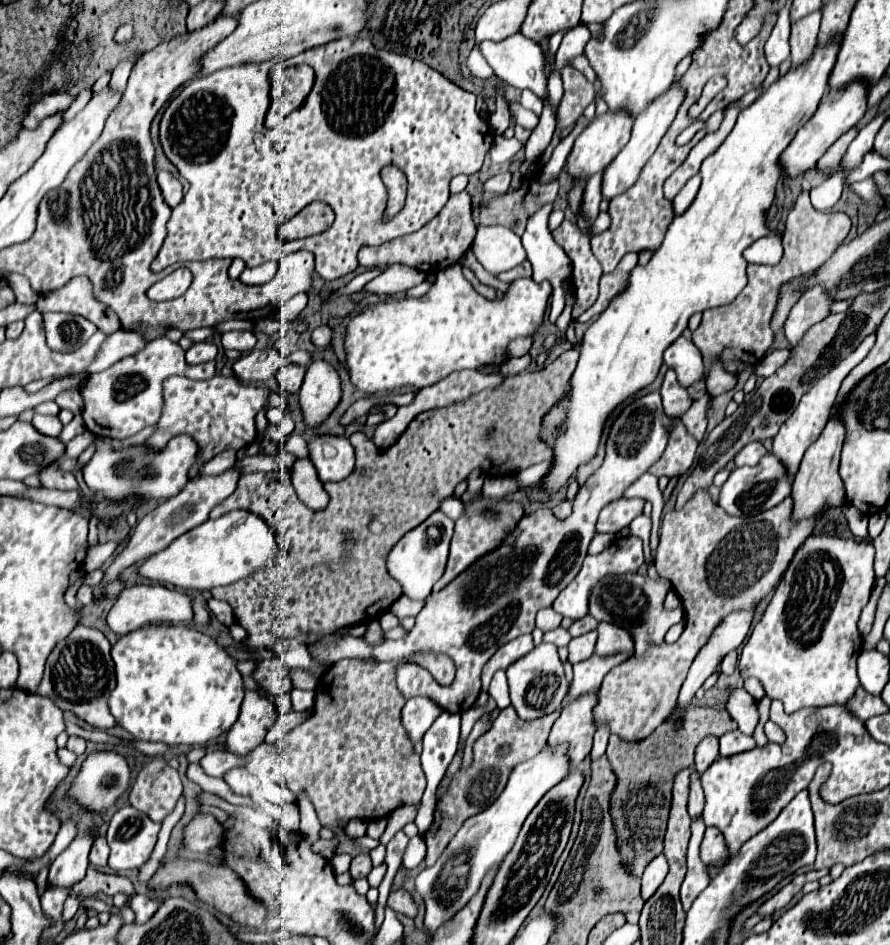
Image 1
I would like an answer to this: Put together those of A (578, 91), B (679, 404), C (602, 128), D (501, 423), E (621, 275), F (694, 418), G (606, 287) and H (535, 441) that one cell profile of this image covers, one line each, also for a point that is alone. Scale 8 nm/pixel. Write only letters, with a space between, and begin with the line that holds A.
A
B
C
D H
E G
F

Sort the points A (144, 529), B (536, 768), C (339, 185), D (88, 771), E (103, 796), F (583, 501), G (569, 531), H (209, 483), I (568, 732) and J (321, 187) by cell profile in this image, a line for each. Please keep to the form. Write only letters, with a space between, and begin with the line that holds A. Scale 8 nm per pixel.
A H
B
C J
D E
F G
I

